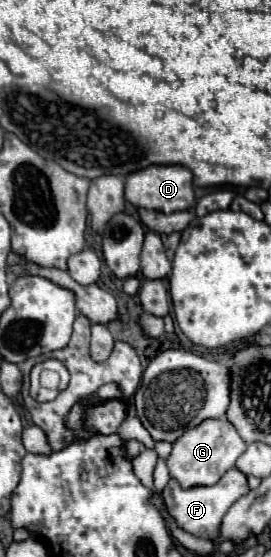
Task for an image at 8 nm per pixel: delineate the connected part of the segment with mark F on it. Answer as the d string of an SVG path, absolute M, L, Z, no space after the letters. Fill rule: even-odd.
M237 468L227 470L223 474L223 478L213 486L195 486L195 488L183 490L175 480L169 480L169 484L167 484L167 510L173 516L173 520L177 522L177 526L183 528L185 532L191 532L197 538L215 540L217 528L221 524L221 516L225 516L229 506L237 498L241 498L245 492L249 492L247 478Z

